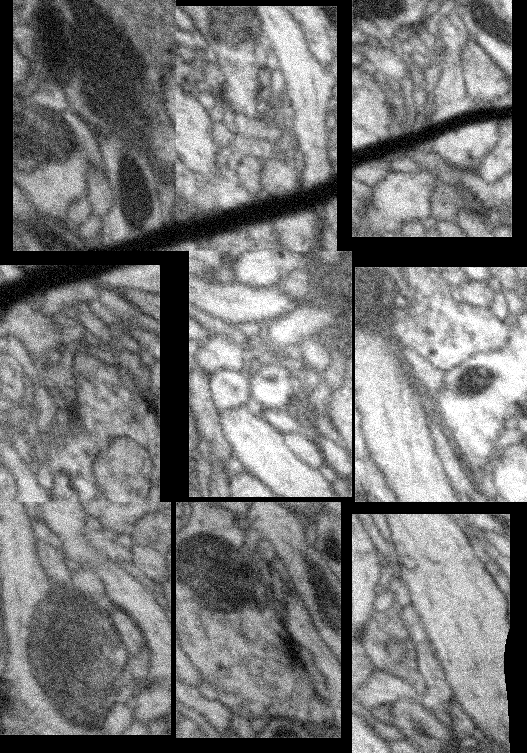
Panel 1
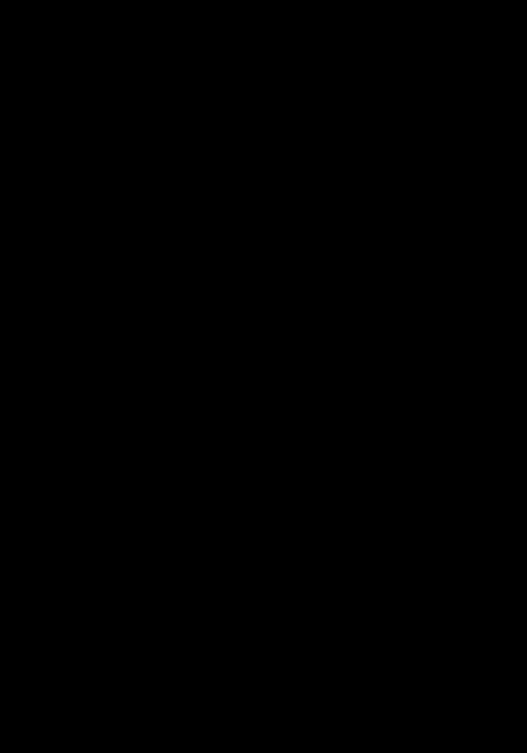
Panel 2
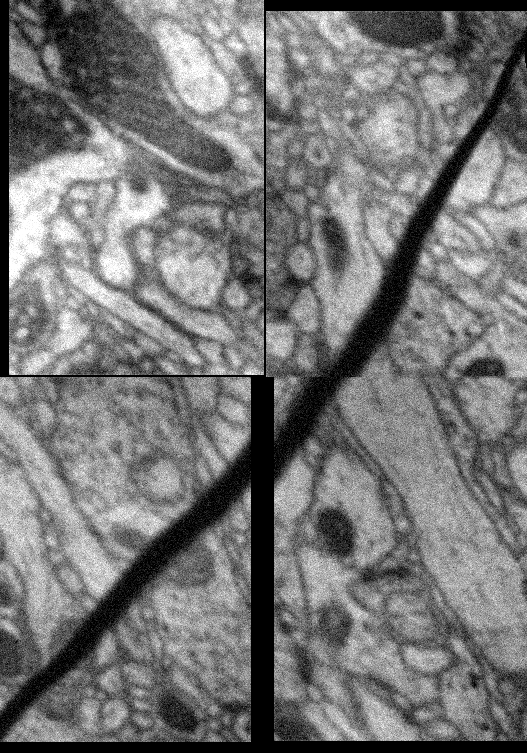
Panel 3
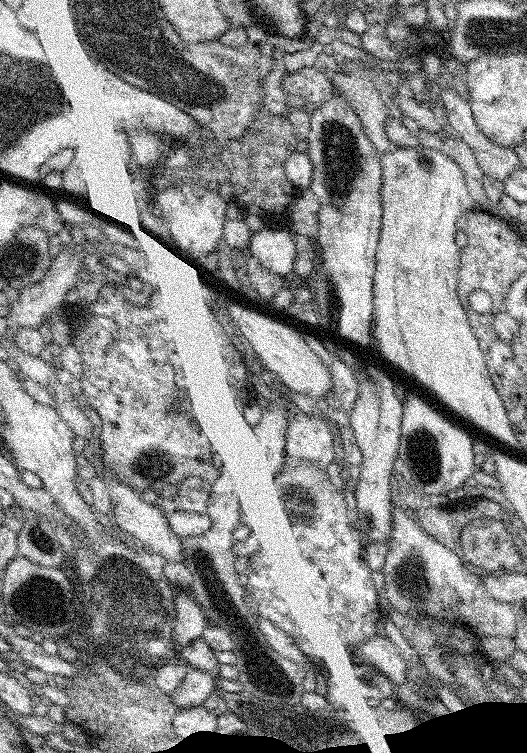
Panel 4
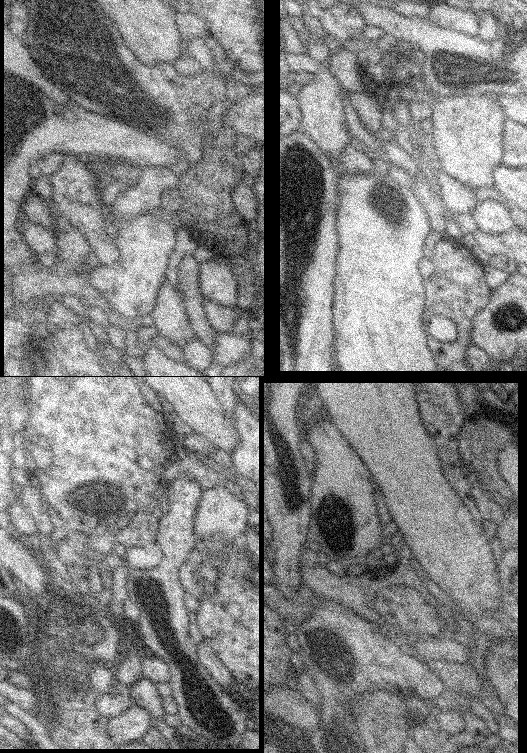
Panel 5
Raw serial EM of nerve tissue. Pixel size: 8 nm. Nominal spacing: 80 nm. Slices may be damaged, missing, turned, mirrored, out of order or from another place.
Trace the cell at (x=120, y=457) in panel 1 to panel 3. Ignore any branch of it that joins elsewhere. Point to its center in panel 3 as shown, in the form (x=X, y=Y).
(x=162, y=479)

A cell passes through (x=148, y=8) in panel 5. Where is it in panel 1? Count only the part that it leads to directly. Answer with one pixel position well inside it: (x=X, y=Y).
(x=178, y=122)

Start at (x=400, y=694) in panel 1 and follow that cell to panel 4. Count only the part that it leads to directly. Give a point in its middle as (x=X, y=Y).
(x=516, y=589)

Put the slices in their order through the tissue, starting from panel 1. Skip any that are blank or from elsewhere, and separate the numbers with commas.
1, 3, 4, 5

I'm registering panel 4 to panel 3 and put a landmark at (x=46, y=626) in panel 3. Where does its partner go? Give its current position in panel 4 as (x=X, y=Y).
(x=80, y=567)

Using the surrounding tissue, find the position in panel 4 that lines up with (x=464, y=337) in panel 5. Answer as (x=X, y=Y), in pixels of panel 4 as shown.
(x=505, y=308)

